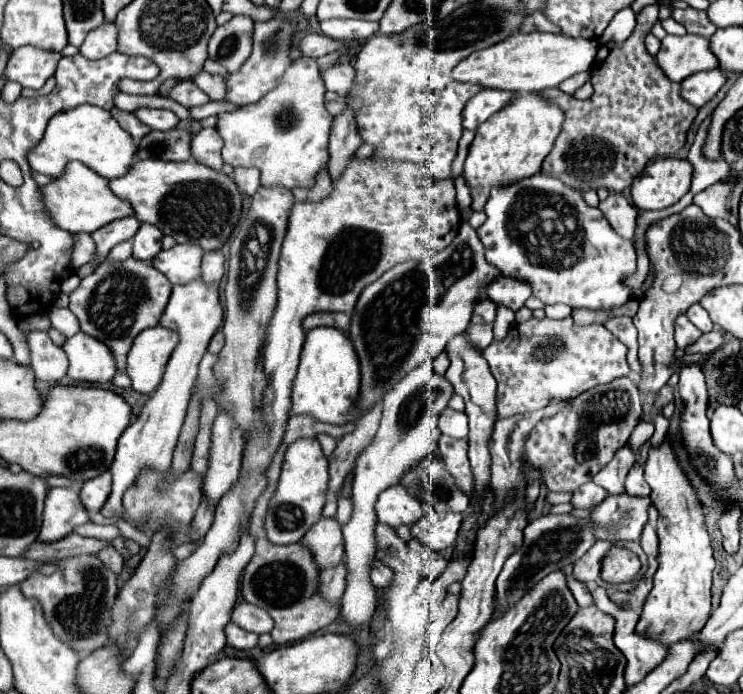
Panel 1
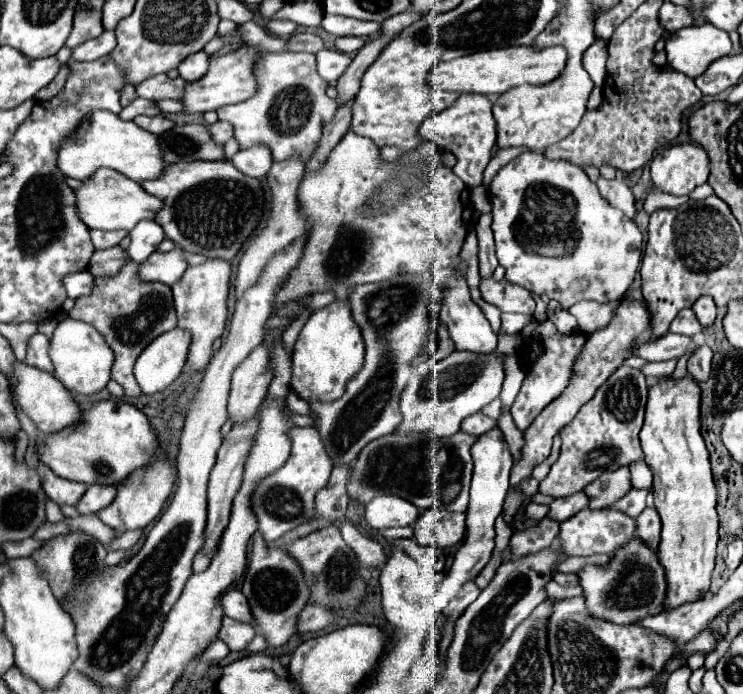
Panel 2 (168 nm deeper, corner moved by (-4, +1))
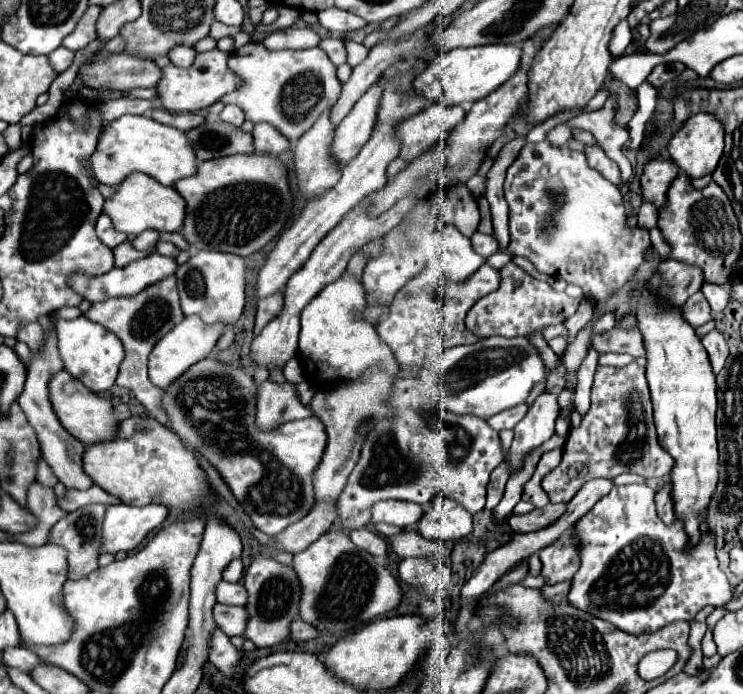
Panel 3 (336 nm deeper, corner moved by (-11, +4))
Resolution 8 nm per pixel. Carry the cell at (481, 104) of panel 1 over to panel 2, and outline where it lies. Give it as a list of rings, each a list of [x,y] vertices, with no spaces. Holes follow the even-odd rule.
[[[460,94],[454,106],[428,116],[418,128],[418,134],[422,136],[422,140],[436,142],[448,148],[452,154],[456,154],[458,160],[458,166],[454,166],[456,176],[460,176],[464,184],[468,184],[468,188],[474,188],[482,182],[482,172],[490,162],[492,148],[496,144],[496,121],[492,113],[492,102],[486,96]]]

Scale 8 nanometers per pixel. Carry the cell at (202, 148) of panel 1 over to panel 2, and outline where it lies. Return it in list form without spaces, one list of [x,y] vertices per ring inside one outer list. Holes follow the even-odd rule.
[[[218,120],[216,124],[212,124],[210,126],[210,132],[212,132],[212,138],[216,140],[216,142],[220,142],[220,144],[224,144],[224,142],[228,142],[230,138],[232,138],[232,124],[228,124],[228,122],[222,122],[222,120]]]

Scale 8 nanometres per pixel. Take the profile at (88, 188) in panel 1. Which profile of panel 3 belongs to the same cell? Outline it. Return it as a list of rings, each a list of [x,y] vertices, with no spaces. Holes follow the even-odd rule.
[[[131,173],[117,185],[115,193],[105,199],[103,211],[111,217],[115,229],[127,235],[139,235],[145,229],[155,231],[179,231],[185,217],[185,201],[173,187],[163,187],[159,181],[155,181],[149,175],[143,173]]]

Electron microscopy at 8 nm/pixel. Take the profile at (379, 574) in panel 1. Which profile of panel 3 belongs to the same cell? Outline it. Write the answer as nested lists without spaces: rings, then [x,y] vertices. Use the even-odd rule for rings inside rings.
[[[355,529],[355,531],[349,533],[349,537],[359,549],[363,549],[363,551],[375,555],[375,557],[385,557],[387,555],[385,539],[377,533],[369,531],[369,529]]]

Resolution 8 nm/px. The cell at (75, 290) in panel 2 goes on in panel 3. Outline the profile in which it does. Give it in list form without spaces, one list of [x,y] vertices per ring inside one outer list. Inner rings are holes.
[[[157,251],[123,267],[123,269],[111,269],[109,273],[103,273],[99,277],[83,277],[83,273],[73,273],[71,275],[71,289],[75,289],[83,299],[95,303],[95,301],[105,301],[109,297],[123,297],[123,295],[135,295],[139,291],[143,291],[145,287],[173,275],[177,269],[177,261],[171,259],[171,257],[165,257],[165,255],[159,255]]]

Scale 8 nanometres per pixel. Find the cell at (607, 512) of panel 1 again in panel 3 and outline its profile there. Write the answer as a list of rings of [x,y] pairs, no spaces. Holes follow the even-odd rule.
[[[571,531],[563,533],[555,545],[539,551],[543,561],[543,575],[549,579],[549,585],[571,579],[575,569],[579,569],[579,549],[575,549],[575,537]]]

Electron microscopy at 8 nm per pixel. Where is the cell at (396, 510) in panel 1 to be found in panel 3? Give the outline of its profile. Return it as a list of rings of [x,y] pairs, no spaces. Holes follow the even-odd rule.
[[[387,499],[387,501],[377,501],[373,505],[373,523],[391,523],[405,529],[409,525],[415,525],[421,515],[423,507],[419,503]]]

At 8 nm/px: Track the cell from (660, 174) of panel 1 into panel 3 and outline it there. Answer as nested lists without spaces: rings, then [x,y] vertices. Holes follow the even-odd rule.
[[[707,113],[693,115],[691,119],[685,121],[685,125],[673,135],[669,141],[669,159],[689,177],[689,179],[699,179],[705,175],[711,175],[717,169],[719,157],[723,153],[723,125]]]

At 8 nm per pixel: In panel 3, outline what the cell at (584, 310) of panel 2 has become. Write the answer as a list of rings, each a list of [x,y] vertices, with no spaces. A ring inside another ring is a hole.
[[[509,263],[501,271],[499,289],[495,293],[485,295],[469,309],[465,325],[477,337],[527,335],[531,331],[541,331],[545,325],[563,323],[567,317],[571,317],[579,309],[579,305],[581,305],[581,299],[569,297],[565,293],[555,293],[545,281],[537,281],[529,277],[523,269],[519,269],[515,263]]]

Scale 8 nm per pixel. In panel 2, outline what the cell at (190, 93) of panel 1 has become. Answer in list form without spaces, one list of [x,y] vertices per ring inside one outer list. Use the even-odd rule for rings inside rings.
[[[158,74],[158,76],[146,78],[144,82],[136,84],[136,92],[138,92],[138,96],[148,98],[148,100],[164,100],[164,98],[178,100],[184,84],[186,82],[180,76],[172,80],[166,74]]]

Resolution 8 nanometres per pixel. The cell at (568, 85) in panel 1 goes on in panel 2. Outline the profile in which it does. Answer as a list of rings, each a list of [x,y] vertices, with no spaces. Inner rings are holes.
[[[596,40],[582,58],[582,64],[590,78],[594,80],[596,86],[602,86],[606,80],[606,58],[608,58],[608,42],[606,40]]]

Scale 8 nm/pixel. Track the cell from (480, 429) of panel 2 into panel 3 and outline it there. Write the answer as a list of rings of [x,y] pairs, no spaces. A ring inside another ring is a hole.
[[[521,403],[521,405],[513,407],[513,409],[507,409],[507,411],[503,411],[503,413],[497,413],[495,417],[489,417],[487,421],[489,421],[489,425],[493,425],[495,431],[513,429],[513,425],[515,425],[519,419],[523,419],[525,413],[527,413],[527,405]]]

